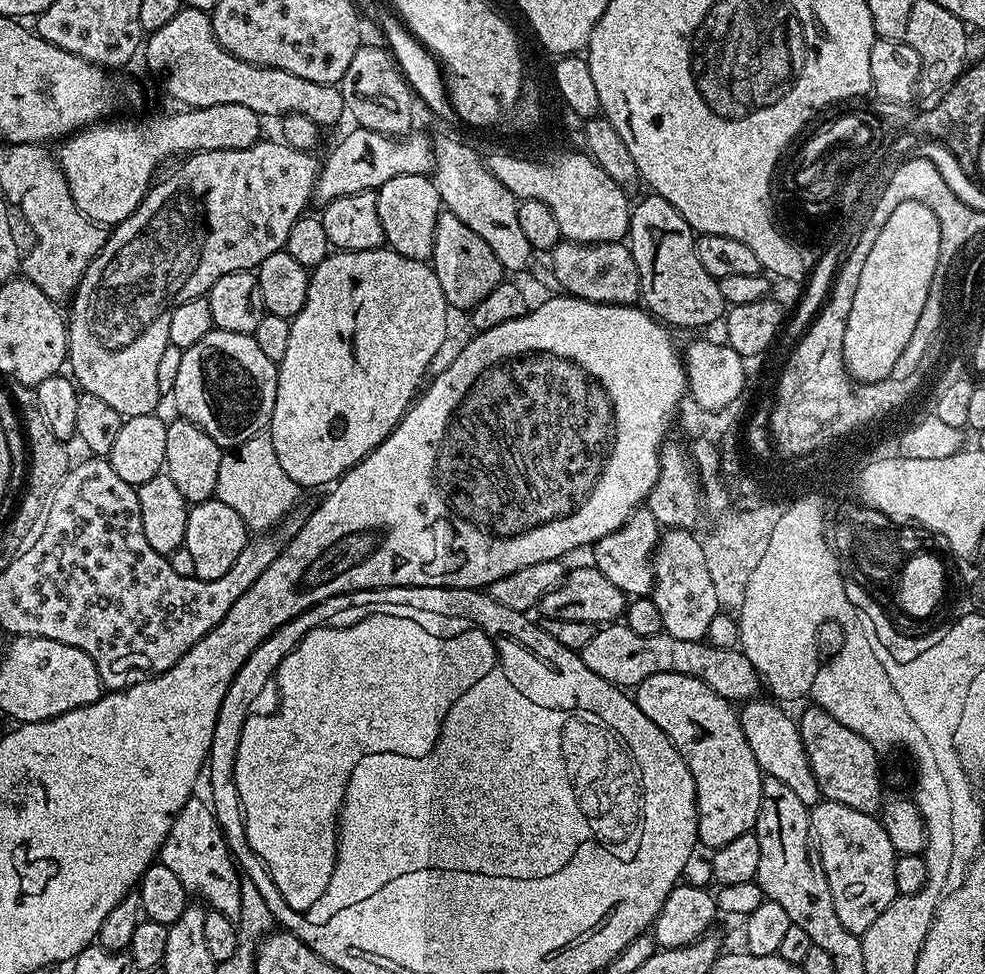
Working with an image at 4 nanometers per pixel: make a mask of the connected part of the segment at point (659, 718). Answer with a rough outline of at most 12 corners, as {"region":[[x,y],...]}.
{"region":[[686,674],[637,706],[696,787],[699,843],[753,831],[765,777],[737,709]]}

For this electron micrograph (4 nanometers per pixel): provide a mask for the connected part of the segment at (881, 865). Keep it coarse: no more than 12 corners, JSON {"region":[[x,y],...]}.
{"region":[[821,799],[811,831],[834,911],[862,937],[898,895],[871,812]]}

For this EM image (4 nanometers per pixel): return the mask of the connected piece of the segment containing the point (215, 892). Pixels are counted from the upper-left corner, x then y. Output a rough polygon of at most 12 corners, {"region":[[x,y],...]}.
{"region":[[207,799],[178,810],[159,863],[239,921],[242,873]]}

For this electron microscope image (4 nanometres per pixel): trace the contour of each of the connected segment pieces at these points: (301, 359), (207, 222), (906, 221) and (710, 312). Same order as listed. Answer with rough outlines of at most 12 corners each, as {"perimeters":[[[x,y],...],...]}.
{"perimeters":[[[431,263],[311,269],[270,425],[301,489],[395,430],[448,336]],[[191,153],[107,233],[70,375],[162,403],[170,314],[281,251],[321,161]],[[907,200],[870,246],[844,364],[890,377],[938,265],[933,208]],[[655,194],[626,240],[640,300],[676,329],[725,315],[692,227]]]}

